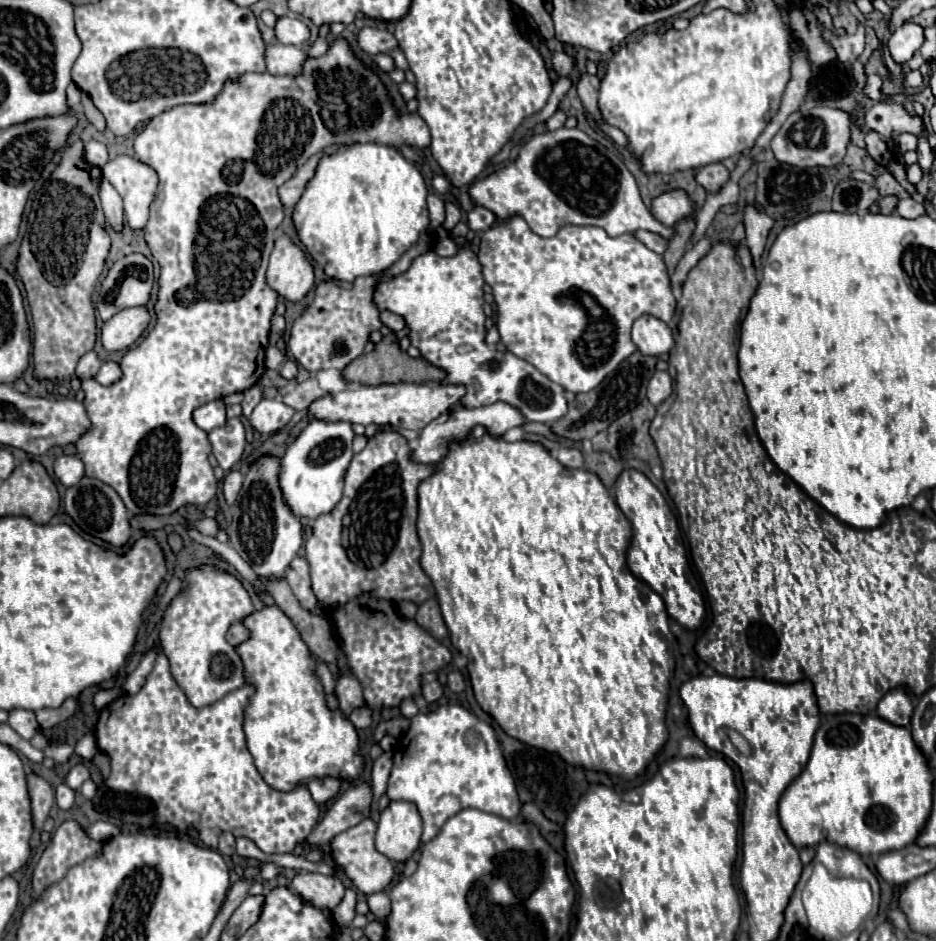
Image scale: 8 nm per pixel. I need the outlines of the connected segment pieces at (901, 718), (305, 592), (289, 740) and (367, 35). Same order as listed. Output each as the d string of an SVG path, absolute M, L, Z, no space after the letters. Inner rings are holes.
M897 686L879 700L877 714L891 724L909 726L909 718L913 714L913 696L907 692L907 688Z
M293 558L289 564L289 570L285 570L285 580L289 582L295 598L301 602L303 608L315 610L317 598L311 590L311 576L309 576L309 564L305 558Z
M277 604L255 610L249 616L245 616L241 622L249 630L249 638L241 642L235 650L243 660L245 682L255 688L245 708L243 730L247 738L247 748L263 780L271 788L283 792L289 792L299 784L307 784L313 778L325 778L325 776L341 778L347 782L357 780L365 768L365 758L359 754L357 730L349 722L349 718L341 714L339 708L329 710L325 702L323 684L315 674L315 660L305 640L301 638L301 632L297 630L295 622L289 616L285 616L285 612Z
M365 26L359 32L359 46L361 50L365 50L367 54L379 54L379 52L391 52L393 48L397 48L395 44L395 36L389 30L379 30L379 28L369 28Z

